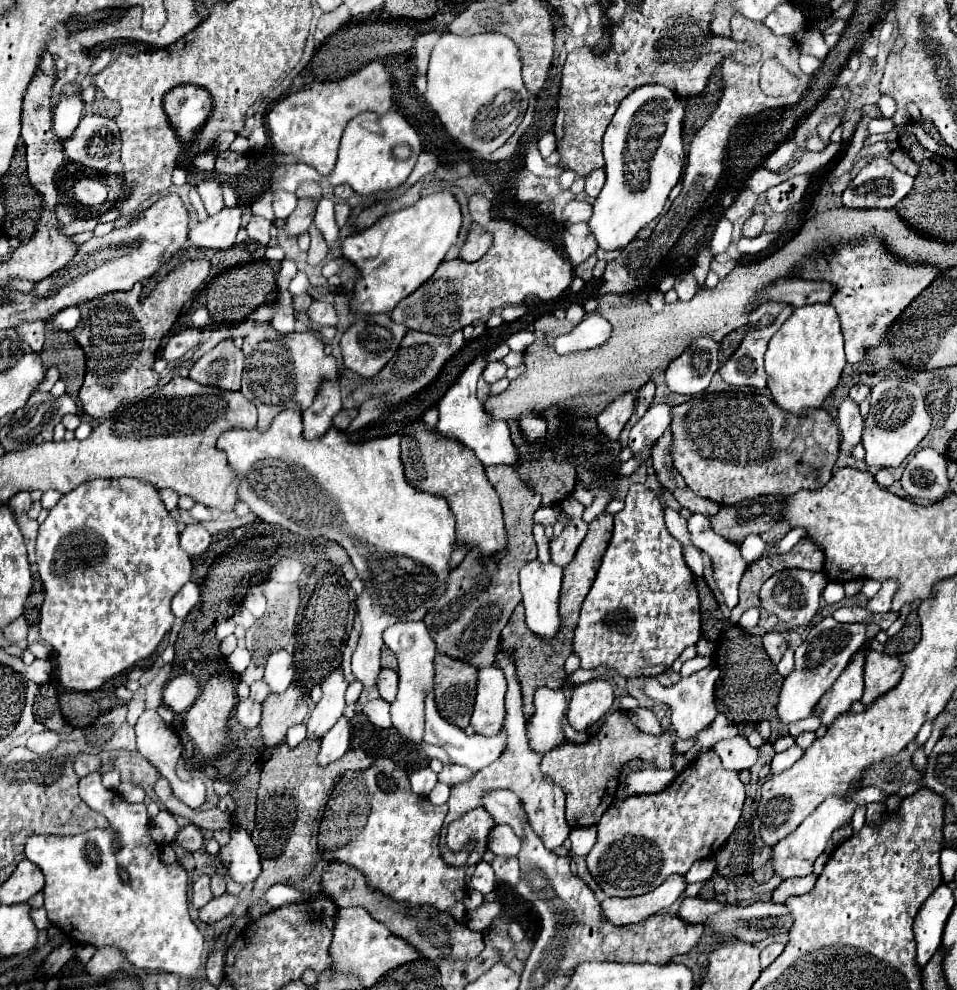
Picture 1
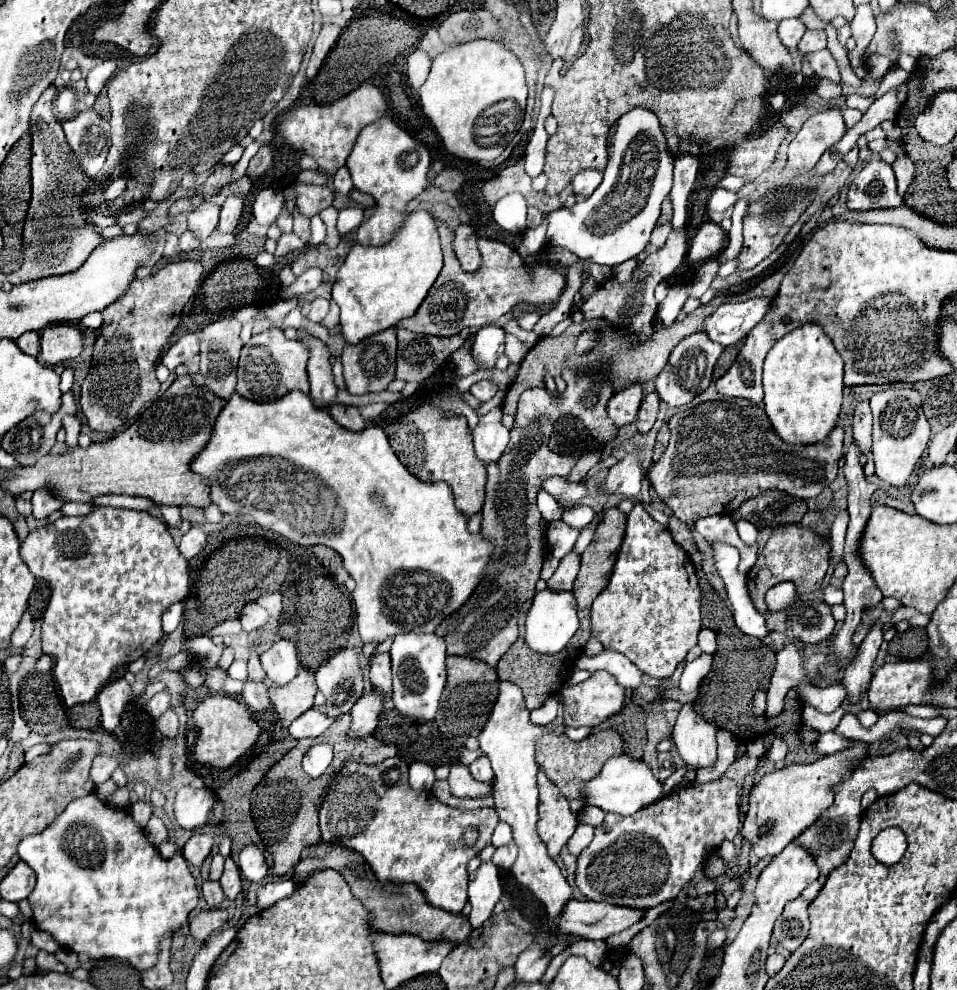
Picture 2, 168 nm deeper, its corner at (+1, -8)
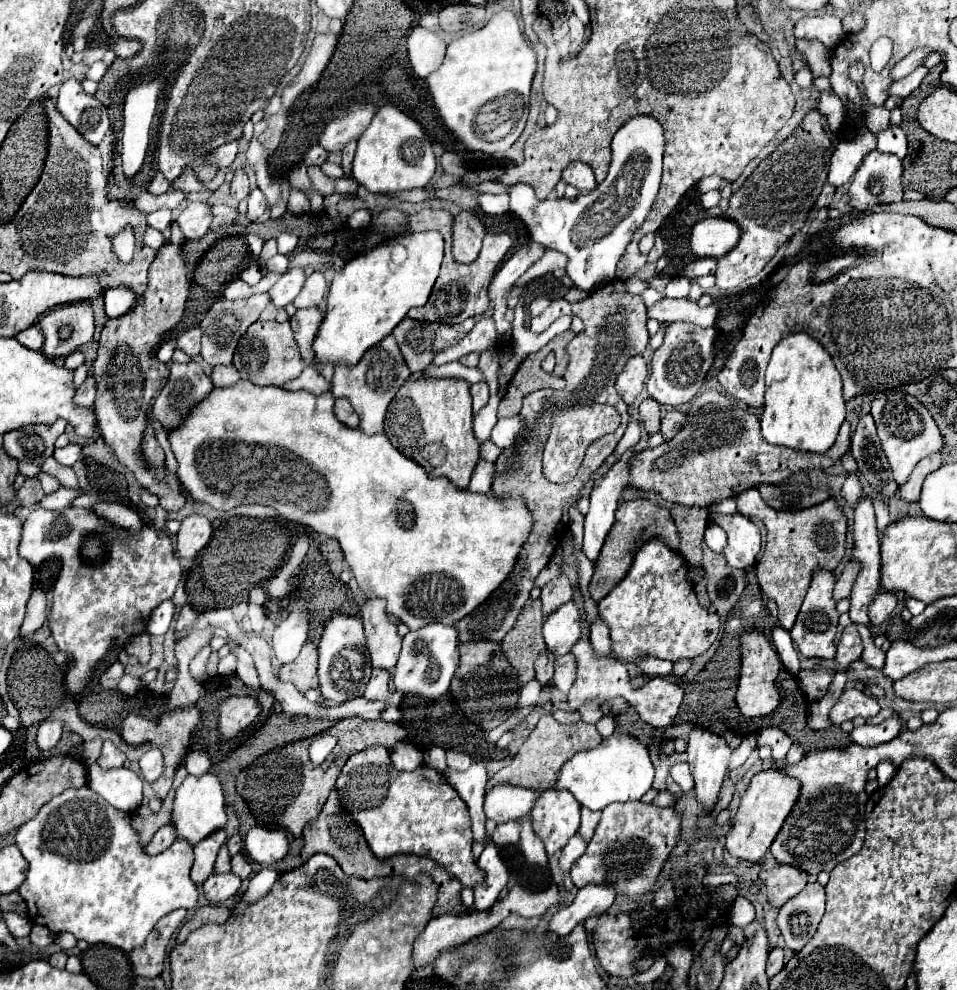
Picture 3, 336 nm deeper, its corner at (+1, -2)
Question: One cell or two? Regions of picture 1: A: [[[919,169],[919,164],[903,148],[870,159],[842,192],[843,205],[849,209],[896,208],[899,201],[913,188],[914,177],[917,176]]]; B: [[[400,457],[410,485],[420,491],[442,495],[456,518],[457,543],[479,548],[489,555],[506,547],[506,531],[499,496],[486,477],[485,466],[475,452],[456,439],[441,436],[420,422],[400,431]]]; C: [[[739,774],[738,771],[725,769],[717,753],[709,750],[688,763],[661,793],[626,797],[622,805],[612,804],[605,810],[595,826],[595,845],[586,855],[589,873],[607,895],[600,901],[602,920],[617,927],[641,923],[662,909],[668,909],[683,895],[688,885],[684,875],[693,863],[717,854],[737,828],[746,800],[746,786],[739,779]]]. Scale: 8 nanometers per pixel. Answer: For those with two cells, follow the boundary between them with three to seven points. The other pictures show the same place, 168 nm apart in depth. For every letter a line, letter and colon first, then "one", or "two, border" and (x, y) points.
A: two, border (887, 155), (899, 169), (913, 177)
B: one
C: two, border (683, 876), (670, 875), (656, 887), (640, 895), (624, 897), (607, 896)

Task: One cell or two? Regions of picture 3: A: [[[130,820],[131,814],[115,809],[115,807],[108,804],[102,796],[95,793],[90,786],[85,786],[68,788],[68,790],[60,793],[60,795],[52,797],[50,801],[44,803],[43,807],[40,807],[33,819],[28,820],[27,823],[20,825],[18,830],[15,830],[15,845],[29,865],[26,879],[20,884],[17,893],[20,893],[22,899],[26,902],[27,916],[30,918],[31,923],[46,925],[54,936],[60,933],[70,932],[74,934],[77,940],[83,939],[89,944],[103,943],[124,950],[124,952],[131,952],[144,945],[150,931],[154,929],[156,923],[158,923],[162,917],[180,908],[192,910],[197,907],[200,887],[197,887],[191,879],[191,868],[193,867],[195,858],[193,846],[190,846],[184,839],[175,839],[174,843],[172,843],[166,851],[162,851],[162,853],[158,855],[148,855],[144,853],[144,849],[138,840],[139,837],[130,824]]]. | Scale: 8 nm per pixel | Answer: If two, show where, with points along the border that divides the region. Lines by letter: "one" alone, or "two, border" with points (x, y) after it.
A: one

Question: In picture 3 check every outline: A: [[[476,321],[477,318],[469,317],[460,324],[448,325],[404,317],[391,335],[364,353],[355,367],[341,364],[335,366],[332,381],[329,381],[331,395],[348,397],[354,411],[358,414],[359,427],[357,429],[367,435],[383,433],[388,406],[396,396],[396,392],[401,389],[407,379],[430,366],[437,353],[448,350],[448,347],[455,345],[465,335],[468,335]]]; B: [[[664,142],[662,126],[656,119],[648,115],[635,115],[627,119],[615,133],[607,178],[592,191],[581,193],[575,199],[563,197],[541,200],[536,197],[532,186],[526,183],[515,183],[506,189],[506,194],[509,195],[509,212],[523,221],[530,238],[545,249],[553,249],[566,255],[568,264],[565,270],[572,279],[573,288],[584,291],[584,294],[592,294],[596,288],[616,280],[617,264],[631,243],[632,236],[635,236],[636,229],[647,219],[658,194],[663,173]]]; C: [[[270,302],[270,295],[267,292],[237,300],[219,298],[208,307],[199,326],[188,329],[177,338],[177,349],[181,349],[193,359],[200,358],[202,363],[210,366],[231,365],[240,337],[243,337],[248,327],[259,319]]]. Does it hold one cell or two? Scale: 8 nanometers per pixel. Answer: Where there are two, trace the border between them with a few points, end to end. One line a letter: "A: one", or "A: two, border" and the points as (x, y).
A: two, border (391, 335), (394, 337), (403, 361), (412, 375)
B: one
C: two, border (199, 326), (202, 333), (200, 357)

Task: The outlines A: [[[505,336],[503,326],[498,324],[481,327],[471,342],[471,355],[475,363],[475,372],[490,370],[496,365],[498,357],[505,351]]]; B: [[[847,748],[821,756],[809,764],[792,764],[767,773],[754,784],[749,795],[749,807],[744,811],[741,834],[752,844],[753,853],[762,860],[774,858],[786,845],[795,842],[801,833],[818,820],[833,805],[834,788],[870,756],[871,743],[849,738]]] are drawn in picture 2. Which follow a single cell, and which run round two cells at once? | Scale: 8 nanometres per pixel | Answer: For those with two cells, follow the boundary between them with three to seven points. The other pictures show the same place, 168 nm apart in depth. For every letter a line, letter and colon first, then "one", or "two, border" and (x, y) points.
A: one
B: one

